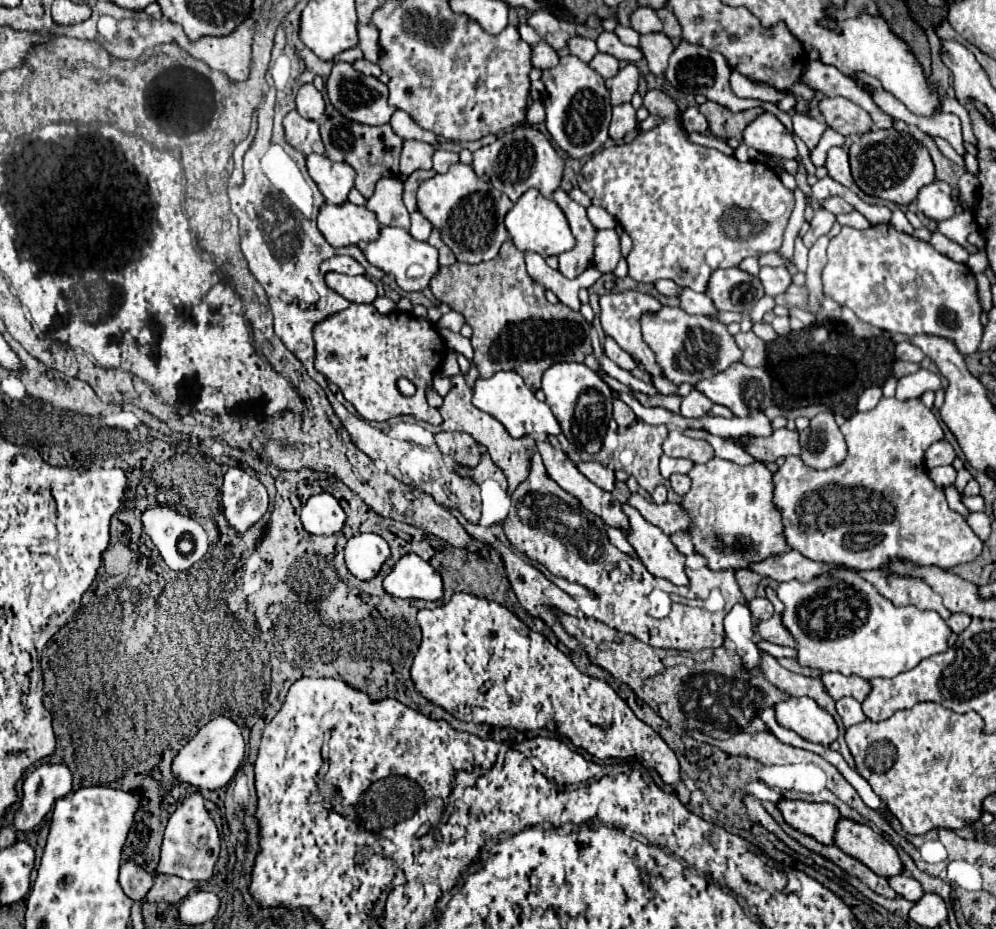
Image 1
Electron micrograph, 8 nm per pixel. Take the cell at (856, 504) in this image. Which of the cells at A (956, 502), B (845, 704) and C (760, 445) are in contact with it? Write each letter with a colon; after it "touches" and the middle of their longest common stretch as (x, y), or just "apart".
A: touches (949, 506)
B: apart
C: touches (793, 455)

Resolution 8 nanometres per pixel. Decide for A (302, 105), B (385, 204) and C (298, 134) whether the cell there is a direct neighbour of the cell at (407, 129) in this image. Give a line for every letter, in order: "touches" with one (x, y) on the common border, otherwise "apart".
A: apart
B: apart
C: apart

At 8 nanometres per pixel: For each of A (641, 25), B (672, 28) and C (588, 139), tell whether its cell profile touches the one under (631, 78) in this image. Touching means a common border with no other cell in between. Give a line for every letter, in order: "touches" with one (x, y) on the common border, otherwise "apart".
A: apart
B: apart
C: touches (609, 92)

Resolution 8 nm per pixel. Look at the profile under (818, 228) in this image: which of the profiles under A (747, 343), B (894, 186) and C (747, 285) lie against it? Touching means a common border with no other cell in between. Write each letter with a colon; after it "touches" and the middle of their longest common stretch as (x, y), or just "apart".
A: apart
B: apart
C: apart

